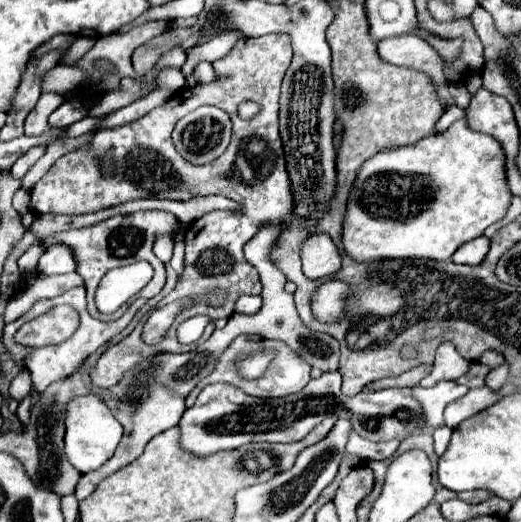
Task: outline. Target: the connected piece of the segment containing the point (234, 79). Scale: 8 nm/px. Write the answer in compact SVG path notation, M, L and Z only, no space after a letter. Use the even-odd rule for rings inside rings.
M267 34L267 36L259 36L259 38L243 38L233 50L229 56L213 62L213 68L215 68L215 74L219 76L217 80L209 82L209 84L201 84L201 86L195 86L195 88L189 88L189 86L183 86L181 90L175 92L173 98L169 98L163 106L155 108L153 112L145 114L141 120L133 120L129 124L123 124L121 128L111 128L111 130L97 130L93 134L93 140L87 148L81 148L81 150L75 150L75 152L69 152L65 154L63 158L59 158L51 170L45 174L45 178L41 178L35 188L29 192L31 194L31 210L35 214L47 214L47 212L53 212L53 214L89 214L89 212L97 212L97 210L103 210L103 208L111 208L111 206L119 206L123 202L129 202L129 200L137 200L137 198L171 198L171 200L189 200L193 196L199 196L199 194L221 194L225 198L231 198L235 202L239 202L243 206L241 214L231 214L231 212L213 212L213 214L207 214L203 216L201 220L195 222L195 226L189 228L187 236L185 236L185 272L183 276L179 278L175 290L161 300L161 306L167 304L167 302L173 302L177 298L183 298L183 296L193 296L193 298L201 298L203 294L215 290L215 288L225 288L227 290L227 304L225 306L209 306L209 304L197 304L189 310L185 310L183 314L179 314L175 318L175 324L171 326L167 338L157 344L157 346L147 346L143 340L141 340L141 326L143 322L139 322L139 326L119 344L111 346L97 362L95 370L91 372L91 380L95 386L99 388L113 388L113 384L117 384L117 380L121 380L121 376L129 370L129 368L135 368L141 360L145 358L151 358L151 356L157 356L157 354L181 354L181 352L189 352L193 350L195 346L189 344L189 346L181 346L177 342L177 336L175 336L175 330L177 326L191 318L191 316L197 316L197 314L205 314L209 318L209 324L203 332L203 338L209 338L211 332L215 330L215 322L219 318L229 318L235 310L235 302L239 296L243 294L255 294L255 288L253 288L253 270L245 270L243 268L243 246L245 242L249 242L257 228L261 228L261 224L267 224L267 222L273 222L273 224L280 226L281 238L275 246L275 252L273 252L273 258L277 262L277 266L283 270L283 274L287 276L287 280L295 282L297 284L297 290L295 290L295 306L299 310L299 316L303 320L305 326L309 326L311 330L321 330L321 332L327 332L331 334L333 338L337 338L339 342L345 342L345 336L347 332L353 328L355 320L353 316L347 316L347 324L345 328L333 328L333 324L321 324L319 320L313 318L313 312L311 312L311 296L313 296L313 280L307 280L305 274L303 274L301 263L301 247L305 242L309 233L312 233L316 229L317 221L298 218L293 220L291 218L291 208L293 208L293 196L291 196L291 184L289 184L289 176L287 176L287 170L285 170L285 156L283 143L279 131L279 97L281 93L281 84L284 78L287 68L289 68L293 57L293 51L291 47L291 41L286 34ZM243 100L253 100L257 104L261 104L261 112L251 118L251 120L241 120L237 116L237 104L243 102ZM203 104L213 104L225 112L229 112L231 120L233 120L233 140L229 144L229 148L225 150L225 154L217 160L213 160L211 164L205 164L205 166L191 166L187 164L187 160L183 160L179 156L179 152L175 150L173 142L171 142L171 132L177 124L179 118L183 118L185 114L193 112L195 108L203 106ZM101 154L113 154L115 156L115 166L117 166L117 174L113 178L103 178L103 174L97 170L97 158Z

